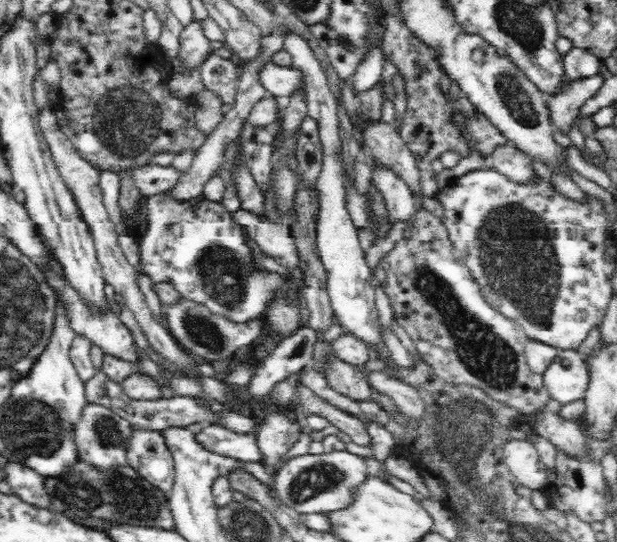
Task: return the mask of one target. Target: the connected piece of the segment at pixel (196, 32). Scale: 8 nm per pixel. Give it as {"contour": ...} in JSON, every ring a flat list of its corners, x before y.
{"contour":[[194,20,184,27,180,37,180,52,178,55,182,70,184,70,183,74,196,70,202,64,204,57,212,52,210,42,211,40,206,38,200,22]]}

